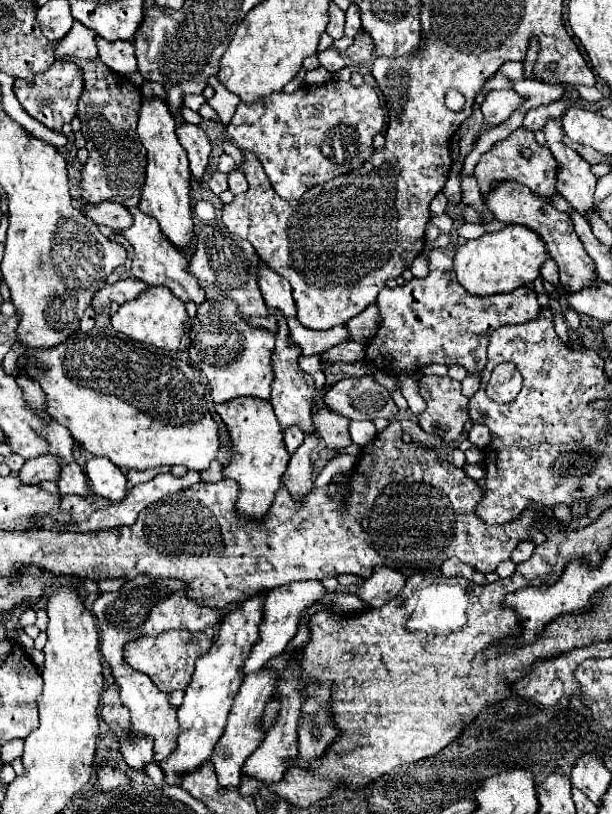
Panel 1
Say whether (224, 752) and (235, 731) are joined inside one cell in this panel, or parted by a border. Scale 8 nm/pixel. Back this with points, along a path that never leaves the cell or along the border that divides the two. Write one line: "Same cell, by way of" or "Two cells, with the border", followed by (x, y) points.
Same cell, by way of (230, 740)

